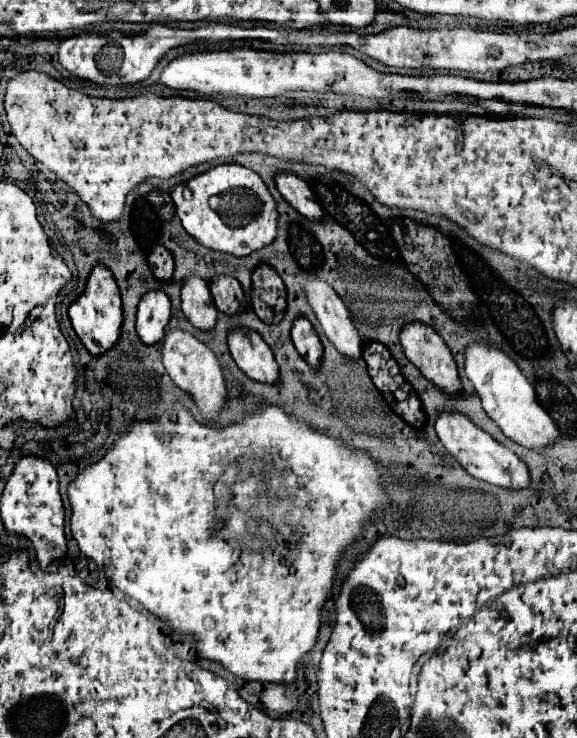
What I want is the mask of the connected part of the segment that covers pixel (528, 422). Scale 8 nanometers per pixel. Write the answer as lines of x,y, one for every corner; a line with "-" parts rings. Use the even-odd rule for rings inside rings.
471,343
465,351
465,373
481,397
487,415
511,441
533,451
547,449
559,441
561,433
551,415
539,403
535,387
501,349
487,343

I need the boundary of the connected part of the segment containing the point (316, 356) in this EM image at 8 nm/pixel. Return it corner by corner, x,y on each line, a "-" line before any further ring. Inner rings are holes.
303,317
297,319
297,321
293,323
291,337
293,337
293,343
295,343
297,353
299,353
313,369
319,369
321,357
323,357
323,345
321,345
319,335
315,333
313,325
311,325
309,321
305,321

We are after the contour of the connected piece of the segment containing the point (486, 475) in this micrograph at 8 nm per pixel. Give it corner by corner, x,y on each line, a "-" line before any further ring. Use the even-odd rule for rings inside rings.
441,413
435,421
435,431
443,447
457,459
457,463
475,479
503,487
503,489
525,489
529,487
529,467
507,447
499,445
491,435
473,425
459,413

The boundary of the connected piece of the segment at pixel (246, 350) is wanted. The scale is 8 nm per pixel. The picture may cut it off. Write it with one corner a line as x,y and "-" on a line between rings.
237,329
231,331
229,337
229,351
237,363
237,367
253,381
277,385
279,383
279,367
275,365
271,349
255,331

